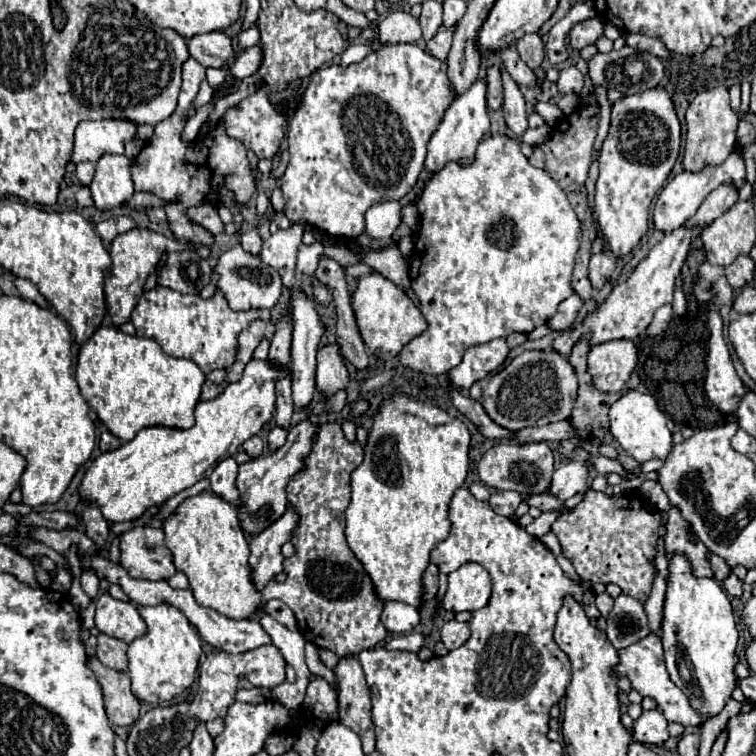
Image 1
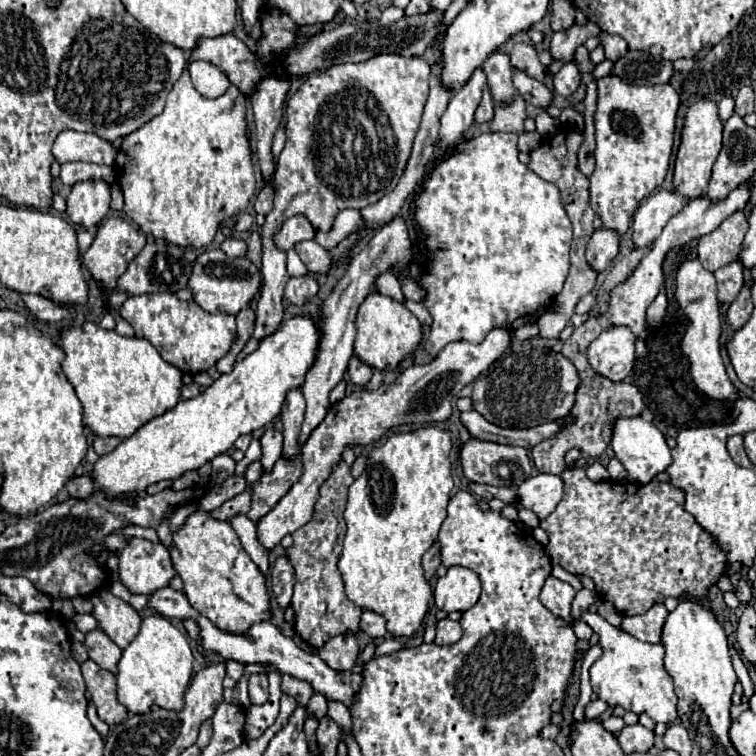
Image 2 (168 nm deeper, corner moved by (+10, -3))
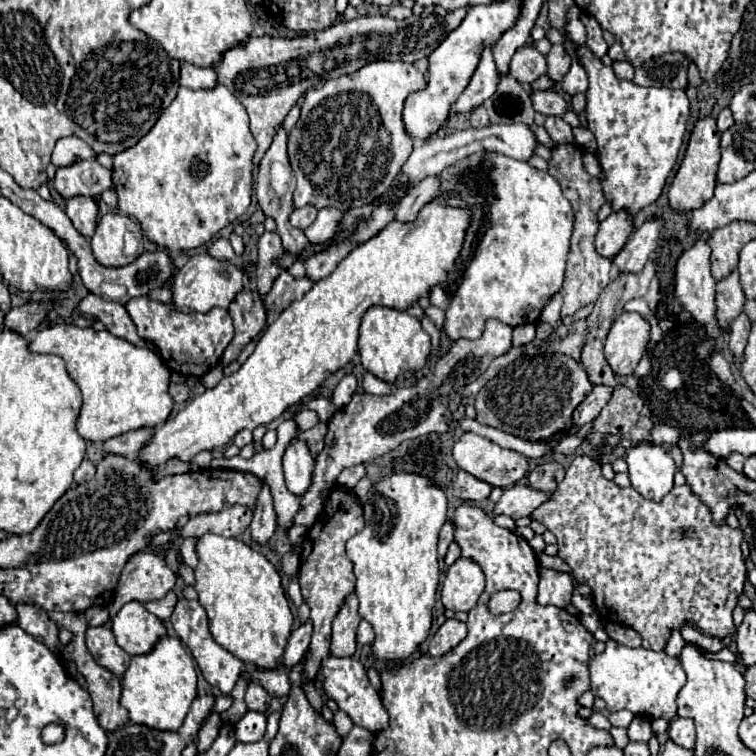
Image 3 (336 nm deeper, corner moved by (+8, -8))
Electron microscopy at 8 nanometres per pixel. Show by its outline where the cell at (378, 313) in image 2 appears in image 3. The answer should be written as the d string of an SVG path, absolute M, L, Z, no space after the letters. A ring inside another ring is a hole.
M370 307L360 325L358 351L366 371L370 371L374 377L386 383L394 383L398 377L400 379L412 377L426 365L426 357L430 355L430 337L422 329L420 321L408 315L406 311L396 311L388 307Z

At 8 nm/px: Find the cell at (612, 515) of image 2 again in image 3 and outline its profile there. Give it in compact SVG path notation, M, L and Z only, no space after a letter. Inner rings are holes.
M582 455L570 463L564 481L530 517L544 523L546 529L556 535L558 557L570 565L580 585L592 589L600 619L632 627L640 633L642 647L664 651L670 633L682 625L698 627L702 633L710 633L710 637L718 639L736 633L732 611L746 583L746 565L742 557L744 533L742 529L716 525L710 509L690 491L690 485L674 487L664 501L654 503L644 499L634 487L618 487L614 481L608 481L602 477L598 461Z

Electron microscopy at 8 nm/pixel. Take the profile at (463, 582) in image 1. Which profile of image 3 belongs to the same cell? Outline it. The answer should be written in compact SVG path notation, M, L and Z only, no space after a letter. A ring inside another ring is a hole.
M460 557L446 571L446 577L440 589L440 599L446 609L470 611L478 603L478 597L482 595L484 585L486 585L486 579L484 579L482 567L474 563L474 559Z

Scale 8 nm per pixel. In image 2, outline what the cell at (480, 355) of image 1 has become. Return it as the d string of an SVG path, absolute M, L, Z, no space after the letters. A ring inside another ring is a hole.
M504 328L492 330L484 342L450 342L440 350L440 354L426 366L410 366L406 368L392 384L382 384L378 390L354 390L350 396L332 404L324 422L310 434L306 444L302 446L302 464L304 474L298 484L290 488L290 492L258 522L258 540L260 544L272 552L274 546L286 534L292 534L300 526L304 526L312 518L314 502L318 500L318 488L332 472L332 466L342 458L342 450L352 444L372 444L386 430L400 424L424 424L424 422L442 422L450 416L452 408L448 406L452 400L450 392L460 392L466 384L474 382L484 370L490 368L510 346L510 334Z

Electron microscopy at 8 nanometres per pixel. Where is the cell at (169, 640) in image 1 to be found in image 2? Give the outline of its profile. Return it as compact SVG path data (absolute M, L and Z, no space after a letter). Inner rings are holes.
M164 616L142 618L142 630L122 652L118 662L118 700L134 714L148 712L152 704L166 710L184 706L184 692L192 678L192 650L186 636Z

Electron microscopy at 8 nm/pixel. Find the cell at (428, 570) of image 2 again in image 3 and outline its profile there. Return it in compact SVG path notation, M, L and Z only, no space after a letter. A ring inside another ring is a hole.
M446 521L444 527L442 527L442 531L440 531L440 541L438 541L438 553L440 553L440 557L446 555L446 549L452 543L452 539L454 539L454 525L450 521Z

